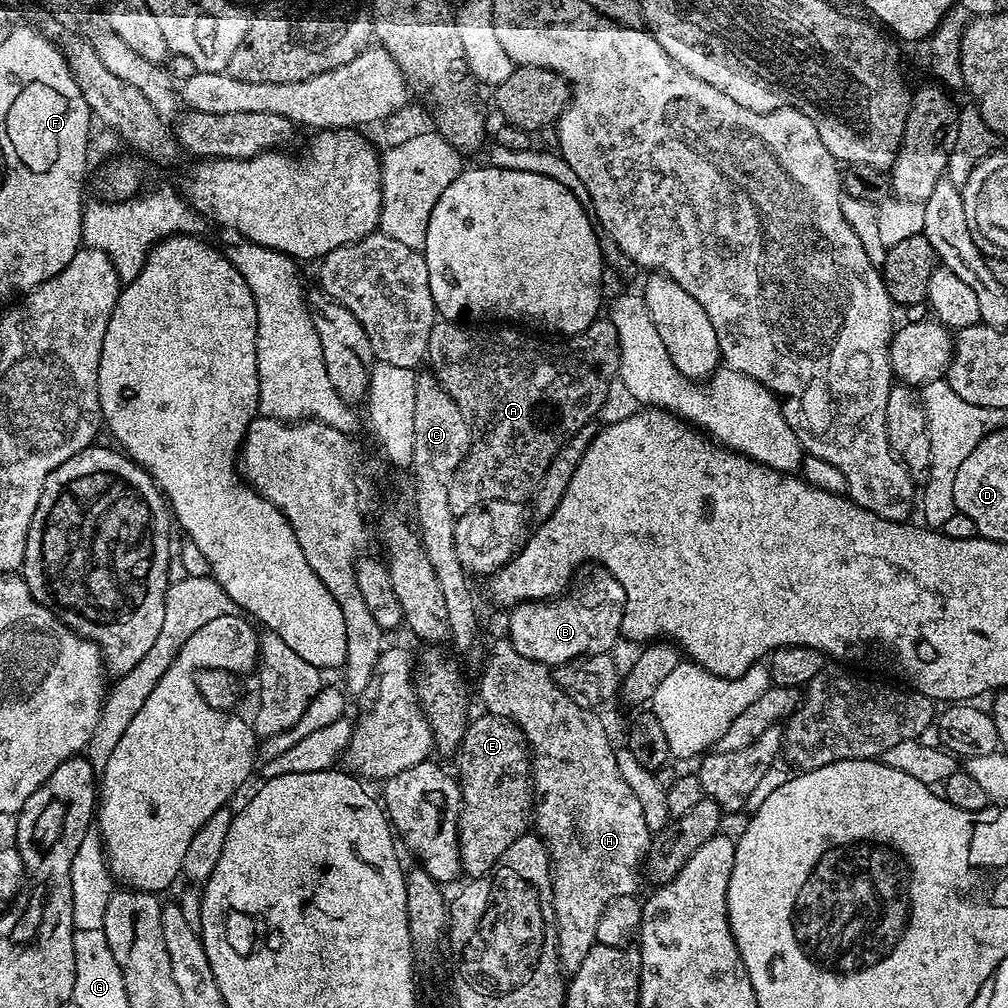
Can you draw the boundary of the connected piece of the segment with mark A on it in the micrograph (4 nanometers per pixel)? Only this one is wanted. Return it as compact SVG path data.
M443 318L437 319L436 324L432 327L430 330L430 342L428 343L428 354L426 357L427 363L429 364L431 371L436 373L437 378L440 379L440 384L443 388L449 392L450 395L454 399L456 399L457 402L464 402L464 419L467 420L469 428L472 429L472 449L468 451L466 454L466 458L458 467L456 467L456 470L454 474L452 475L452 481L450 482L450 486L448 487L448 493L450 494L450 510L455 514L456 516L461 516L462 514L466 514L468 511L470 511L471 508L478 508L481 506L487 506L491 500L515 500L517 502L524 502L524 499L527 498L528 495L531 494L532 491L535 490L536 484L538 488L538 481L543 477L546 469L549 468L549 466L552 464L552 460L554 457L558 454L558 450L562 450L562 446L566 441L568 441L571 436L574 435L576 432L582 432L585 431L589 426L588 423L591 422L592 419L595 418L596 415L600 412L600 407L603 406L604 403L608 400L608 391L612 388L612 380L613 384L614 381L617 379L618 373L620 371L620 347L618 346L618 332L614 330L614 326L612 325L611 320L607 318L598 318L596 321L594 321L593 324L590 326L586 326L586 330L582 330L579 332L577 336L570 336L567 338L548 338L552 340L539 340L536 336L527 336L524 332L519 332L519 327L516 326L469 326L467 323L464 322L457 322L455 320L446 320Z

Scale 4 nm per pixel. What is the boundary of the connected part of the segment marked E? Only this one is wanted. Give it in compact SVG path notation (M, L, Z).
M481 714L480 717L469 719L468 729L464 731L464 740L461 742L458 749L460 756L460 772L458 771L458 779L460 782L460 823L458 825L458 835L460 838L460 866L463 875L468 878L475 878L478 876L486 876L493 868L497 867L498 862L504 860L506 854L506 846L510 846L510 842L514 842L520 836L525 835L526 828L524 828L524 807L529 807L530 804L530 753L524 745L524 735L520 733L519 728L515 724L504 720L500 716L490 716Z

